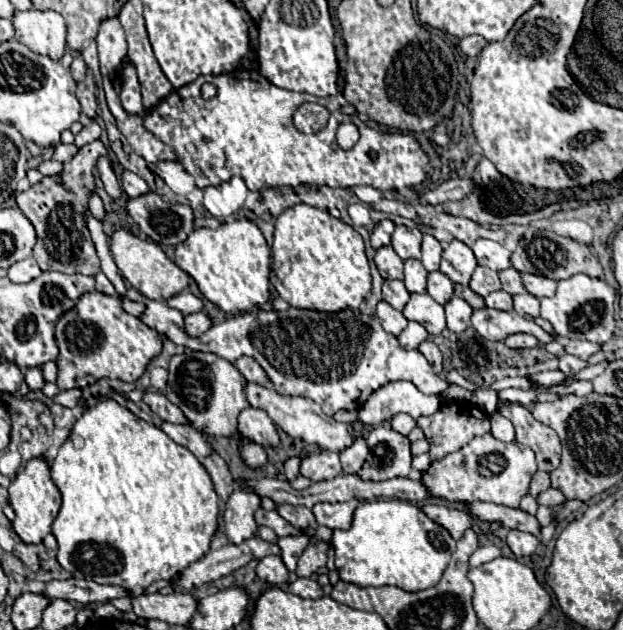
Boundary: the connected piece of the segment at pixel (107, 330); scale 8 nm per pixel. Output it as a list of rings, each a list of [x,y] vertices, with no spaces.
[[[100,292],[82,294],[78,304],[58,320],[56,342],[60,348],[56,358],[56,386],[60,390],[76,388],[78,378],[86,376],[94,380],[120,378],[124,382],[136,382],[144,374],[146,364],[162,350],[162,336],[156,330],[148,328],[140,318],[130,316],[120,306],[120,298]]]

